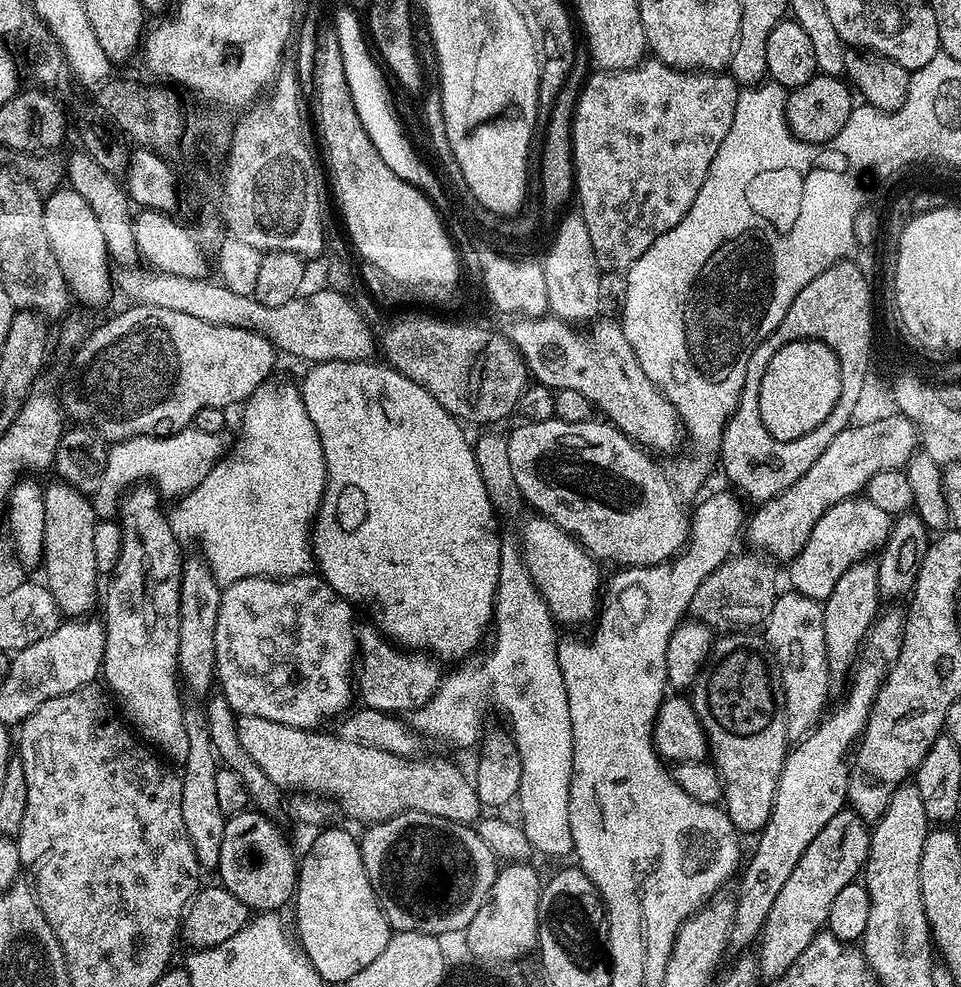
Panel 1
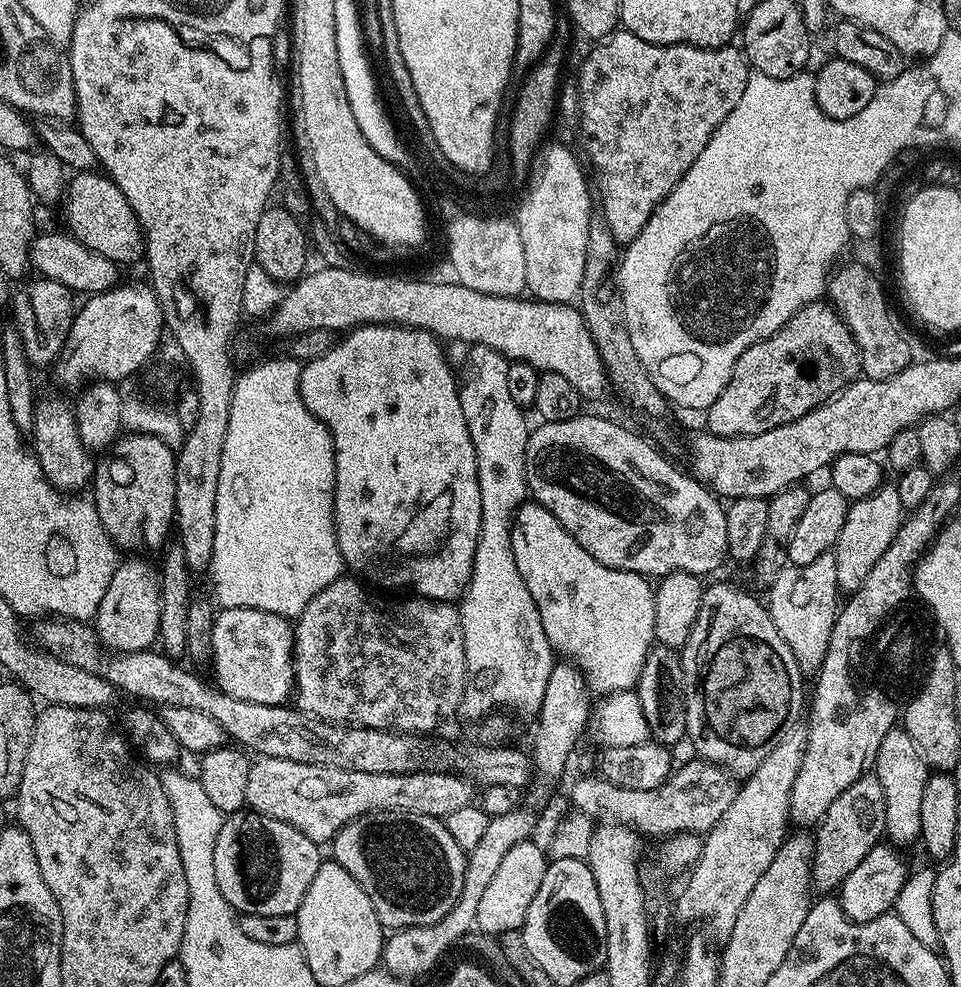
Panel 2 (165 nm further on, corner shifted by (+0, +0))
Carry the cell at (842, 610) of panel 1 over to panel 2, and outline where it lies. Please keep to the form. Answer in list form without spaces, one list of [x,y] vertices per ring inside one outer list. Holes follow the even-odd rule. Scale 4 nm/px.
[[[892,482],[881,483],[880,487],[866,498],[849,503],[848,513],[842,522],[842,530],[834,545],[841,593],[854,593],[858,586],[862,586],[862,582],[866,582],[866,574],[870,574],[874,562],[878,562],[878,558],[886,554],[886,546],[894,542],[894,534],[898,534],[905,515],[904,503],[902,498],[898,498],[898,490]]]

